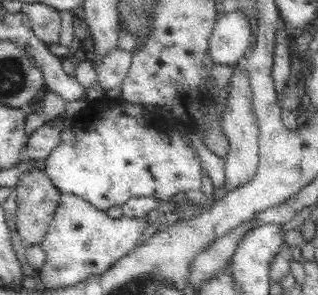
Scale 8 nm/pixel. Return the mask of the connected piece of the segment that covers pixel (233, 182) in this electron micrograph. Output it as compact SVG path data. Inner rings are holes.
M245 72L233 73L233 84L235 84L235 91L231 95L231 101L229 101L229 107L223 115L223 131L227 135L230 143L229 153L227 155L227 183L225 187L228 191L241 187L249 181L253 181L257 177L257 171L259 171L259 130L254 126L254 120L250 114L250 105L246 97L248 91L251 90L250 78Z

